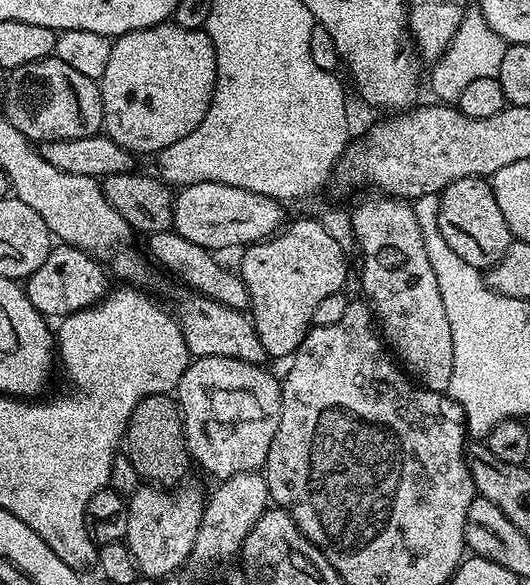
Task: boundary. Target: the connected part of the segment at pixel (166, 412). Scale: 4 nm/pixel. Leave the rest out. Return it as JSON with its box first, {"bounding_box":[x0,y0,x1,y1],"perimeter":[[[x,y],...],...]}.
{"bounding_box":[124,395,192,486],"perimeter":[[[173,395],[145,396],[135,406],[126,424],[124,455],[132,462],[143,481],[158,486],[178,486],[185,481],[182,479],[185,478],[186,471],[192,468],[192,457],[186,447],[182,410]]]}

